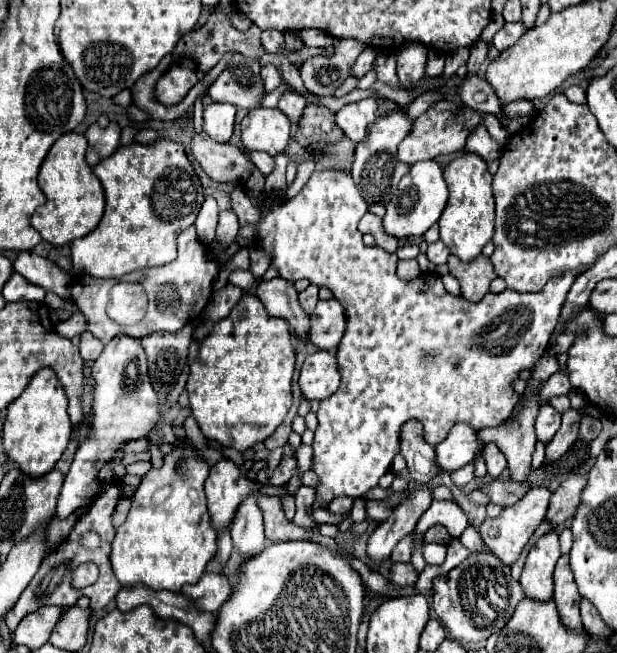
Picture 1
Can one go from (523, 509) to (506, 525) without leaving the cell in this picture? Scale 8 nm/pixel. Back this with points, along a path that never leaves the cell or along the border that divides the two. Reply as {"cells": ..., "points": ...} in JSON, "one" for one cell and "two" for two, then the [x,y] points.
{"cells":"one","points":[[508,525]]}

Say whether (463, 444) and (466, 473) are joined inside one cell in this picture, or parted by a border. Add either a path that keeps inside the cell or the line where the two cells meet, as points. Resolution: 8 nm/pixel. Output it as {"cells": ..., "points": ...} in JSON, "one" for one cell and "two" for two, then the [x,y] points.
{"cells":"two","points":[[451,474],[453,471],[463,467],[463,465],[470,463],[475,458],[475,455],[482,450]]}

